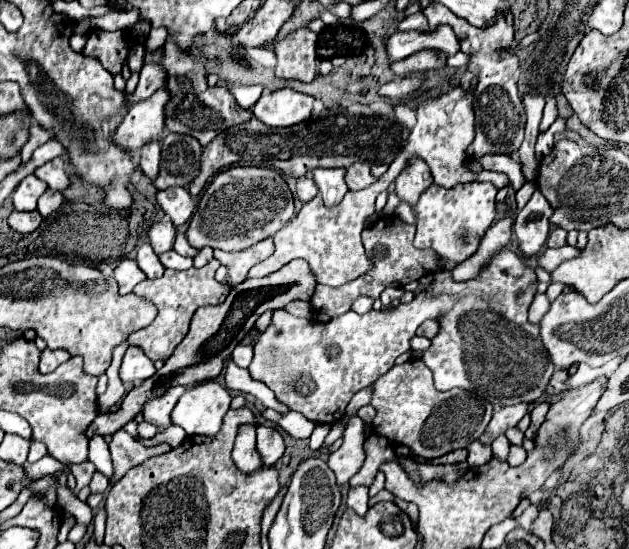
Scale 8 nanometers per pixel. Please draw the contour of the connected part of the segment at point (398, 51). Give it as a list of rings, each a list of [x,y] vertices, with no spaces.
[[[440,26],[436,32],[394,32],[384,40],[386,54],[390,62],[404,60],[420,50],[442,50],[446,54],[456,54],[460,44],[452,36],[452,28]]]

